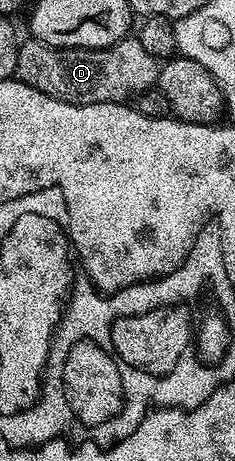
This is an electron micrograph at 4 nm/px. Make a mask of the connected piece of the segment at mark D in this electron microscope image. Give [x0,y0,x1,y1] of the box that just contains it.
[16,37,162,105]

